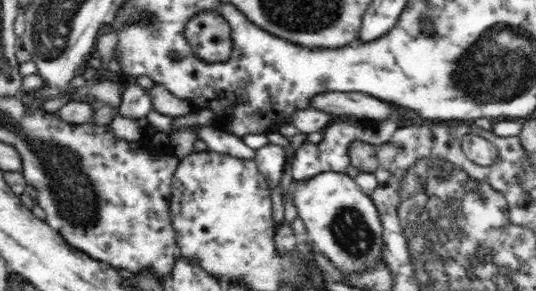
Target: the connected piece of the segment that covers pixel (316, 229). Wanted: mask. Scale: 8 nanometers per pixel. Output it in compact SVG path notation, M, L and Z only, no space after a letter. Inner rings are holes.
M323 172L306 180L295 180L295 183L293 203L306 227L307 238L341 273L368 270L383 259L379 212L353 178L346 173Z

